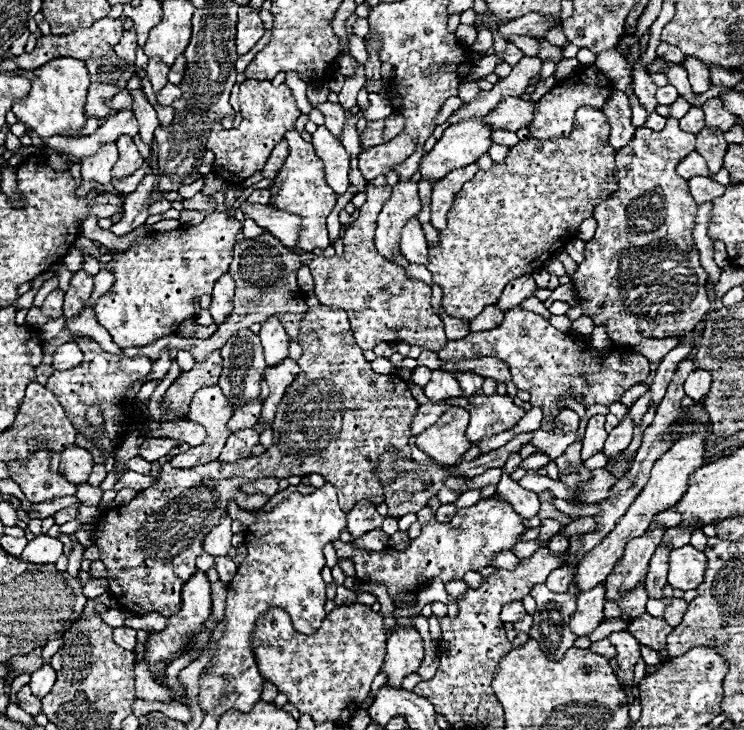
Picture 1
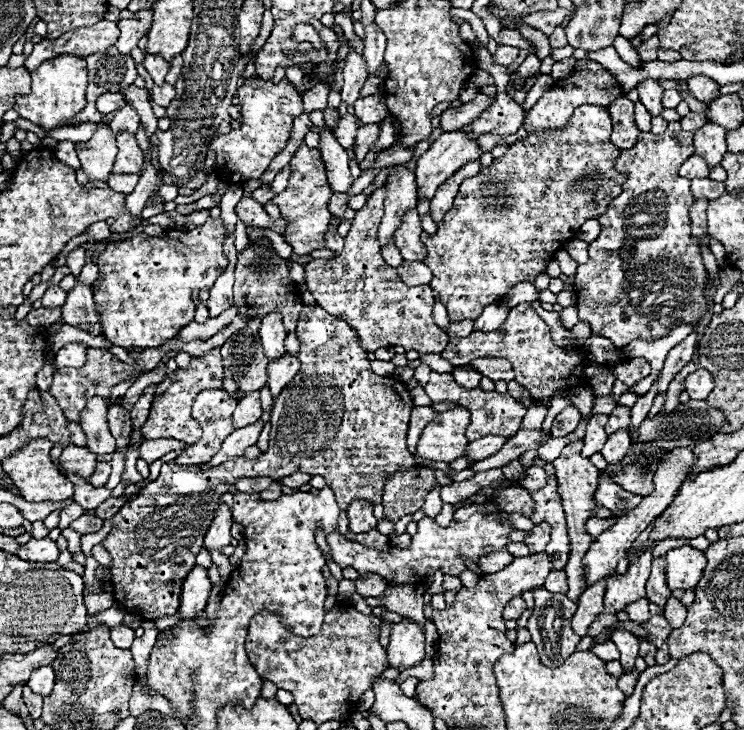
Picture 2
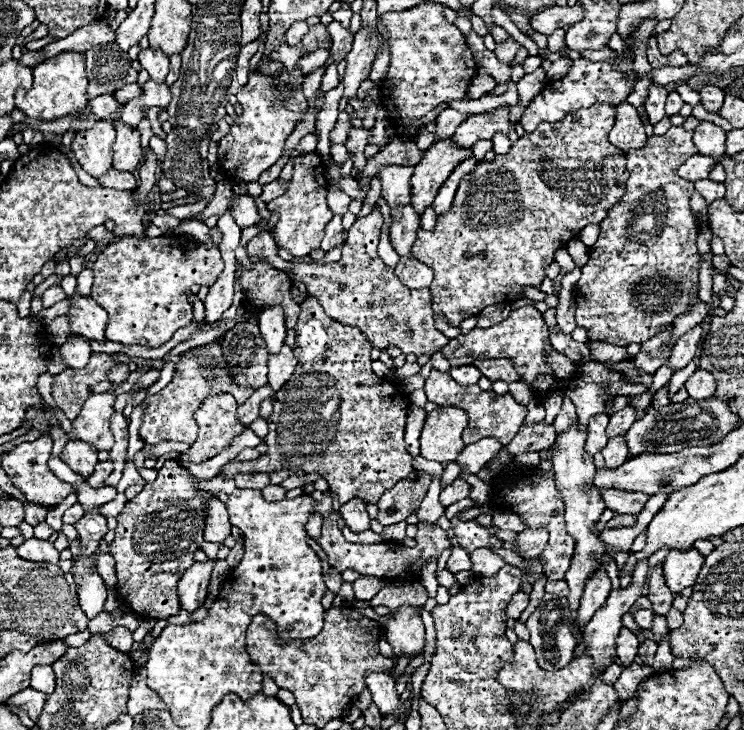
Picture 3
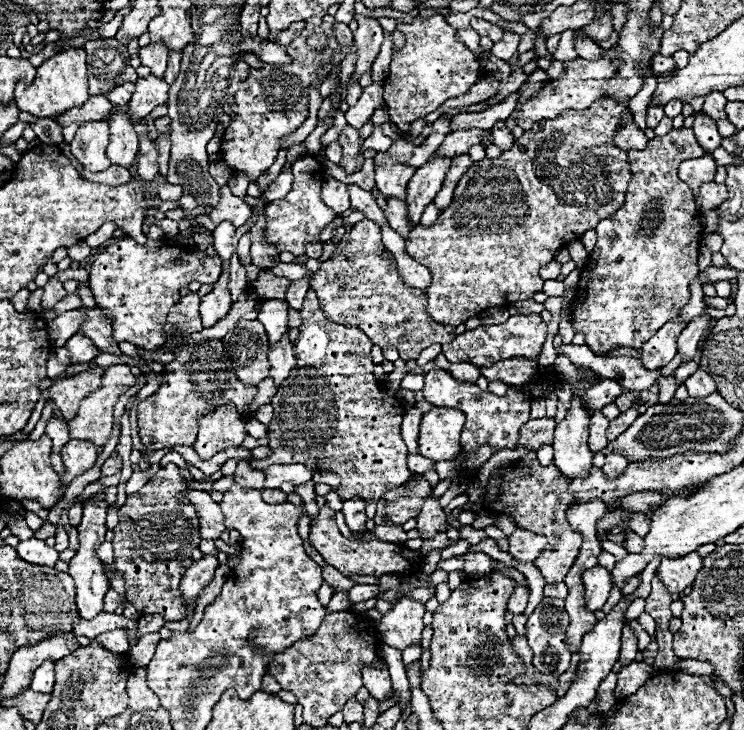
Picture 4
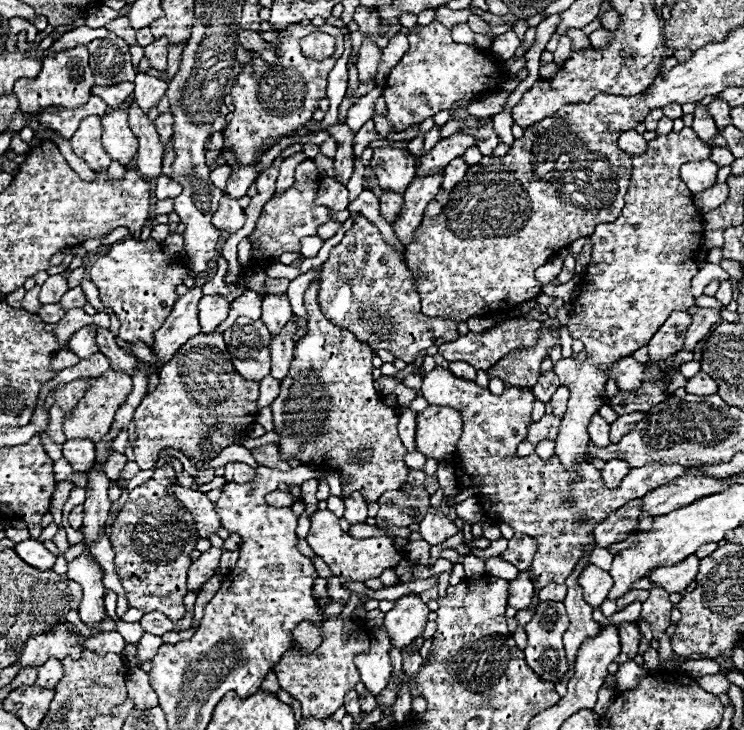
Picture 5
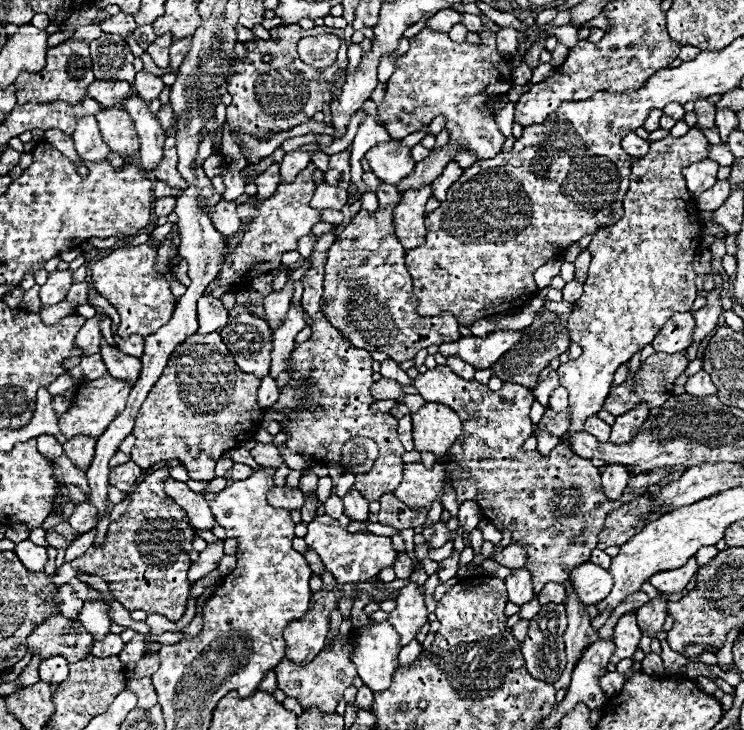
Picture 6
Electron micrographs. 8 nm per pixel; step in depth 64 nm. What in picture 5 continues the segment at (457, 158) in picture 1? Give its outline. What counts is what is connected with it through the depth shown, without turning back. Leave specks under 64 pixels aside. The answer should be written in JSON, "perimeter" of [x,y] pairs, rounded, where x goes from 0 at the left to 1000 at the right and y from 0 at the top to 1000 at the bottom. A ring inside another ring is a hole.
{"perimeter":[[[578,238],[573,244],[559,244],[543,263],[543,282],[535,293],[535,304],[530,310],[532,323],[543,337],[554,334],[559,312],[565,312],[570,285],[578,274],[583,274],[594,249],[594,238]]]}

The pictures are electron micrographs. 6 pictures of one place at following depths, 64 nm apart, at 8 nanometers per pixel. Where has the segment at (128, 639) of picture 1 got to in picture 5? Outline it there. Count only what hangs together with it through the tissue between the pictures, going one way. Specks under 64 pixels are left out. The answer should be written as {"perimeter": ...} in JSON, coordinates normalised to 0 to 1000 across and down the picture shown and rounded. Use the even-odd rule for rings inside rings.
{"perimeter":[[[137,866],[132,871],[121,871],[113,879],[113,888],[124,888],[124,893],[156,893],[161,896],[167,890],[169,879],[159,866]]]}

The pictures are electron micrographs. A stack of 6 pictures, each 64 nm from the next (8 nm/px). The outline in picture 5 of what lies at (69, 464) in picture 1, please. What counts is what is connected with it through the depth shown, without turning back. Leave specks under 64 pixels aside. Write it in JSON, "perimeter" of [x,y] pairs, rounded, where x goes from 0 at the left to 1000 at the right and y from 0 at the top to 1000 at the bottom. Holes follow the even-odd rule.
{"perimeter":[[[89,603],[86,627],[102,647],[118,647],[126,638],[126,608],[124,603]],[[81,659],[77,662],[71,675],[66,701],[71,705],[73,716],[78,718],[78,721],[83,719],[83,697],[93,681],[97,667],[99,667],[98,662]]]}

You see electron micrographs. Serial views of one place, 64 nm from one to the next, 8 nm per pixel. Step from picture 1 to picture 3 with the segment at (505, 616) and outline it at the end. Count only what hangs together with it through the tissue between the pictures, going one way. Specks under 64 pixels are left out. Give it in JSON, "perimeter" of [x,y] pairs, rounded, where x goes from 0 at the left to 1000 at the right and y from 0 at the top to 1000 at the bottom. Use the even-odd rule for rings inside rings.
{"perimeter":[[[699,808],[699,811],[694,811],[694,816],[688,816],[688,822],[683,825],[683,830],[680,830],[680,841],[683,841],[685,847],[696,849],[707,830],[710,830],[710,816]]]}

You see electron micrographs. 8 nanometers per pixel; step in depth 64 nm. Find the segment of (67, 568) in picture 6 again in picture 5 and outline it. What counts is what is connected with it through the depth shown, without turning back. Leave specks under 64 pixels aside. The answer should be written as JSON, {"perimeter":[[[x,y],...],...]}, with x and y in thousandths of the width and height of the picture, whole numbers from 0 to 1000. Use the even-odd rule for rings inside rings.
{"perimeter":[[[116,753],[102,767],[91,770],[91,781],[86,784],[89,795],[99,795],[110,803],[110,825],[108,825],[108,849],[118,860],[132,860],[142,847],[140,833],[140,800],[132,770],[121,767],[121,753]]]}

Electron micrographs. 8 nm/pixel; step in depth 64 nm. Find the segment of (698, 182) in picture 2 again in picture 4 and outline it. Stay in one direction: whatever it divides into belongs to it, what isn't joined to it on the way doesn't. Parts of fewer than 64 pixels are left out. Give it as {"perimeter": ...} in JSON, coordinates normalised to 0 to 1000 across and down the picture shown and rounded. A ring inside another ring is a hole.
{"perimeter":[[[952,249],[952,252],[944,252],[941,255],[938,268],[935,268],[935,279],[938,279],[938,285],[944,290],[949,290],[949,288],[965,285],[976,271],[978,271],[978,260],[976,260],[973,252]]]}

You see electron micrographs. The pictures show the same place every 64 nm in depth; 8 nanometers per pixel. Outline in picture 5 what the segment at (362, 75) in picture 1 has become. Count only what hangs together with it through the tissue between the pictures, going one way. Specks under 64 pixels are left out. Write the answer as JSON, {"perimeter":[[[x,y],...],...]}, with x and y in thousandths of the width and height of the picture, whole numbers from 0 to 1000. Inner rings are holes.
{"perimeter":[[[481,8],[478,16],[476,16],[476,27],[481,30],[484,41],[492,44],[492,47],[489,47],[492,52],[497,52],[497,49],[511,49],[511,47],[508,47],[508,19],[505,19],[505,11]]]}

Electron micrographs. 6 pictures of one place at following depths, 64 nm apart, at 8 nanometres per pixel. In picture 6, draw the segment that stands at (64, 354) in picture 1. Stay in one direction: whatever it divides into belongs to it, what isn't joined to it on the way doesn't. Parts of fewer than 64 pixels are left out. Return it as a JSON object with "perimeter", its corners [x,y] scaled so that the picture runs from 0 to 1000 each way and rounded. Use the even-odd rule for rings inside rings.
{"perimeter":[[[132,427],[126,436],[116,438],[116,444],[108,449],[108,455],[105,455],[105,460],[102,460],[102,474],[108,474],[108,477],[113,479],[113,488],[121,488],[121,485],[134,482],[134,466],[137,466],[134,441],[137,441],[142,433],[145,433],[145,430]]]}

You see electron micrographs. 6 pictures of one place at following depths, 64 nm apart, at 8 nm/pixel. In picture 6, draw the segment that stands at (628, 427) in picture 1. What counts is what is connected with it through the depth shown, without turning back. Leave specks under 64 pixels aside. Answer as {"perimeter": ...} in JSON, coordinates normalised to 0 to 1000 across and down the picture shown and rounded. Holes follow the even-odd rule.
{"perimeter":[[[823,636],[809,649],[809,668],[817,685],[831,685],[839,677],[841,663],[844,663],[844,644],[836,636]]]}

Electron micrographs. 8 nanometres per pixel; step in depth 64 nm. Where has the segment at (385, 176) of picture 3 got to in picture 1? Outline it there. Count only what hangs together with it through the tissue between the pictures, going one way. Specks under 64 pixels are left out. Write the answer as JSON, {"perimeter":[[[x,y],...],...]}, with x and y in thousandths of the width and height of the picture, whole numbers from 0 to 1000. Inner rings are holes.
{"perimeter":[[[535,247],[527,255],[527,268],[516,279],[508,296],[505,340],[516,353],[524,353],[538,342],[538,321],[546,304],[565,290],[562,252],[554,247]]]}

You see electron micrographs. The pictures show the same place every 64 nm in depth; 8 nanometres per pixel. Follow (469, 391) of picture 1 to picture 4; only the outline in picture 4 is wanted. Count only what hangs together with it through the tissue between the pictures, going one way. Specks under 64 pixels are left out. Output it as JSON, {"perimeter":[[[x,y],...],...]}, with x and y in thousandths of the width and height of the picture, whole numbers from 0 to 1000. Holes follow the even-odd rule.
{"perimeter":[[[605,499],[605,512],[613,515],[613,521],[618,523],[640,523],[645,515],[645,504],[640,504],[637,499]]]}

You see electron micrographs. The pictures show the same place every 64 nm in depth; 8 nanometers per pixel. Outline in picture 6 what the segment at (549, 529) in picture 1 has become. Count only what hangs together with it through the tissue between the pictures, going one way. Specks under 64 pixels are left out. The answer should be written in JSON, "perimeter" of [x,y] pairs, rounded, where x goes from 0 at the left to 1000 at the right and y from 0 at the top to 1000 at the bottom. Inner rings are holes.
{"perimeter":[[[685,745],[680,748],[675,756],[664,759],[661,767],[667,767],[672,775],[680,775],[680,778],[704,778],[707,775],[707,751],[699,748],[699,745]]]}

